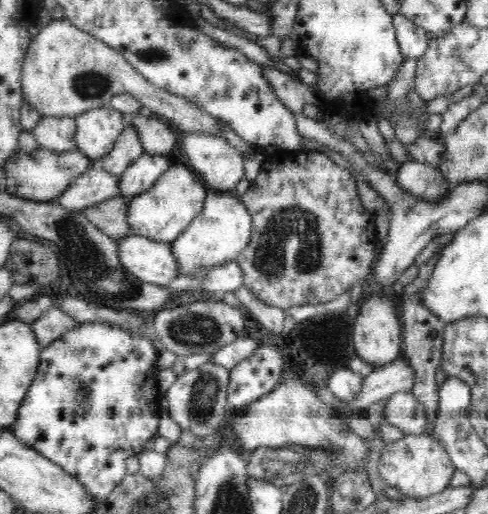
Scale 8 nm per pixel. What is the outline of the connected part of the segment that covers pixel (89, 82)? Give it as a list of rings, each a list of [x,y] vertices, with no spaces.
[[[66,19],[50,21],[31,38],[28,49],[25,51],[23,64],[21,65],[22,94],[23,101],[32,106],[43,116],[70,116],[74,117],[80,113],[87,112],[88,109],[99,108],[100,106],[110,107],[110,98],[116,94],[130,94],[138,98],[141,105],[149,107],[152,115],[160,116],[168,121],[172,127],[178,131],[192,133],[211,133],[222,137],[222,125],[224,124],[218,118],[204,111],[202,106],[194,104],[188,98],[174,95],[164,89],[147,81],[139,72],[136,72],[134,66],[118,50],[106,45],[103,41],[78,29],[78,27],[69,23]]]

